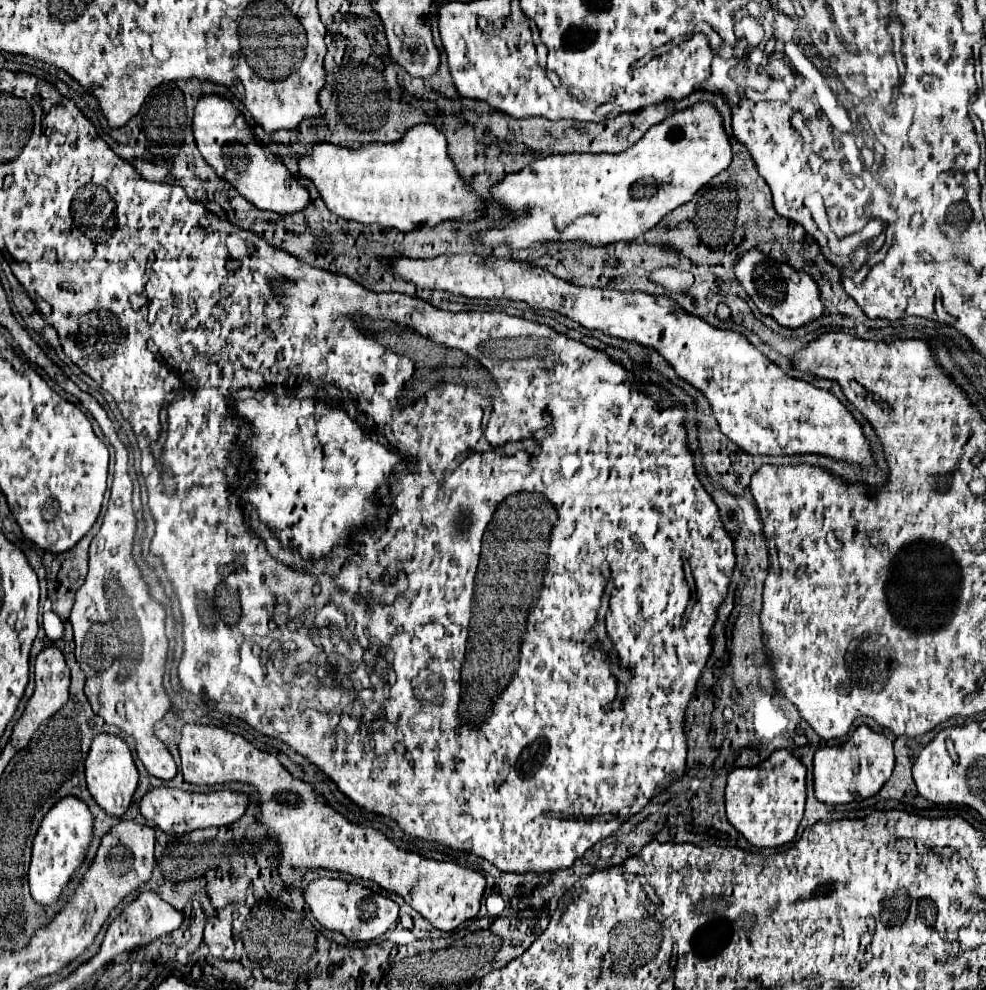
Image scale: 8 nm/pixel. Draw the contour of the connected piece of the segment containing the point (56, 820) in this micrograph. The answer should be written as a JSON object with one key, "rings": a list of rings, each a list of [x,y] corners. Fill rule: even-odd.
{"rings":[[[65,797],[57,803],[57,809],[51,809],[33,841],[33,859],[29,867],[29,885],[31,885],[31,895],[43,905],[51,905],[59,895],[61,889],[65,889],[67,881],[83,863],[85,851],[91,843],[91,833],[93,833],[93,817],[91,811],[87,809],[85,803],[77,797]]]}

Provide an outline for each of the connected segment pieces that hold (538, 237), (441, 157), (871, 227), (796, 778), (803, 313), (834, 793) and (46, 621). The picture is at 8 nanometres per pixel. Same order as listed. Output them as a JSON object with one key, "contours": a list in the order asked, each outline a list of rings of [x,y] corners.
{"contours":[[[[699,101],[681,113],[667,117],[665,121],[651,127],[631,149],[609,155],[609,153],[573,153],[573,155],[549,155],[533,161],[529,167],[505,175],[505,179],[491,189],[493,197],[511,211],[523,211],[513,223],[483,231],[477,235],[481,245],[505,243],[511,249],[525,249],[539,241],[581,241],[589,245],[609,245],[615,241],[633,241],[655,227],[667,213],[683,203],[689,203],[693,195],[707,185],[715,175],[731,165],[733,149],[731,139],[725,133],[721,113],[709,101]]],[[[417,125],[409,129],[399,143],[391,145],[367,145],[355,151],[331,143],[315,145],[311,155],[299,159],[299,171],[303,177],[315,183],[329,211],[345,217],[347,221],[357,221],[363,225],[377,223],[385,227],[399,227],[401,231],[413,231],[421,225],[433,227],[443,221],[471,223],[487,215],[485,197],[481,197],[465,179],[461,179],[447,153],[445,135],[439,133],[433,125]]],[[[872,219],[858,234],[863,240],[870,240],[879,236],[884,230],[885,224],[880,219]]],[[[777,751],[759,767],[733,769],[727,779],[725,805],[729,823],[755,847],[781,847],[793,841],[807,799],[807,769],[789,751]]],[[[751,249],[735,263],[735,275],[737,275],[739,283],[745,287],[745,291],[749,293],[751,301],[759,307],[759,311],[763,315],[773,317],[783,327],[799,329],[811,321],[817,321],[823,315],[825,307],[823,307],[821,293],[819,293],[819,287],[813,281],[813,277],[799,271],[799,283],[795,283],[791,279],[791,273],[793,273],[793,267],[789,267],[785,263],[777,263],[771,257],[765,257],[757,249]]],[[[859,725],[851,739],[843,745],[821,747],[813,759],[813,779],[815,779],[815,795],[823,803],[851,803],[873,797],[887,783],[895,767],[893,741],[881,733],[871,731],[867,725]]],[[[53,611],[43,613],[43,627],[45,627],[47,637],[49,637],[53,643],[63,635],[63,623],[61,623],[61,619],[59,619]]]]}

